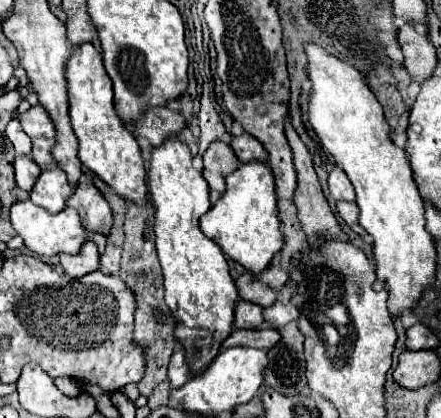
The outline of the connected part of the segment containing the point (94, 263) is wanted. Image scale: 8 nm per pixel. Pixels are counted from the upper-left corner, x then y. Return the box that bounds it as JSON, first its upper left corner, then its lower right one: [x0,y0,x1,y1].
[59,241,99,277]

